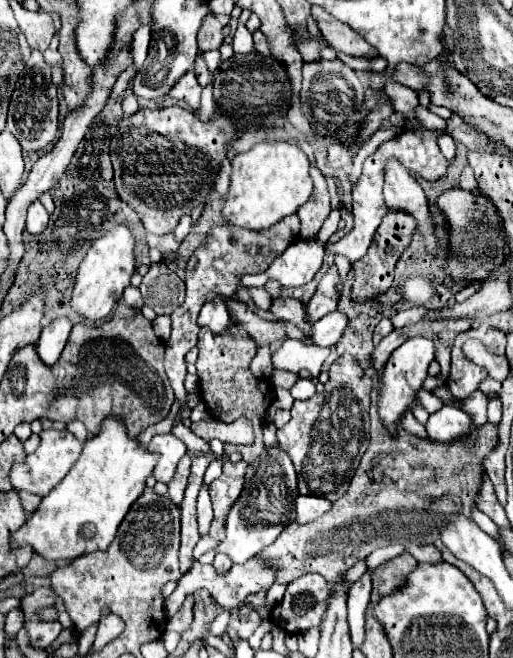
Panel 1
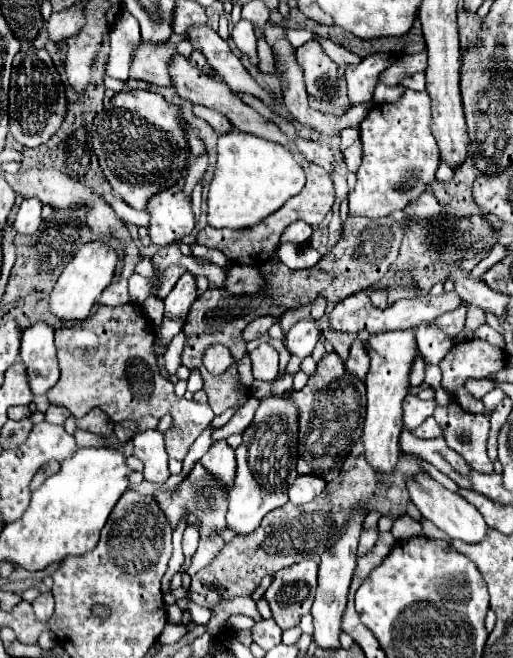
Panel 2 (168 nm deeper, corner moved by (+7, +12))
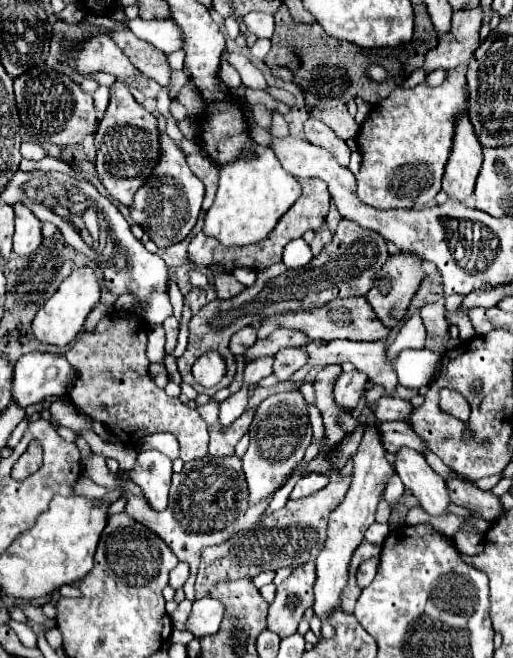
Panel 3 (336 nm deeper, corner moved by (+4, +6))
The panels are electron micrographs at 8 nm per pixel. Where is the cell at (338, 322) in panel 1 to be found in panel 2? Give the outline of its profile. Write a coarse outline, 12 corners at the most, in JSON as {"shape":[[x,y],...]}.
{"shape":[[300,320],[288,330],[288,352],[312,354],[320,340],[318,320]]}

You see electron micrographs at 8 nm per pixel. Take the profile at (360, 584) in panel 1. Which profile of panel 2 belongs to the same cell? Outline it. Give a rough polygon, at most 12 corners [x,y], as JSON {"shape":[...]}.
{"shape":[[378,530],[362,532],[358,558],[368,554],[378,540]]}

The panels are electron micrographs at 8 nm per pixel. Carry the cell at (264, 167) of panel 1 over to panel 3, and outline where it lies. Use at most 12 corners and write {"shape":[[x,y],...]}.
{"shape":[[273,150],[219,168],[205,236],[257,244],[301,196]]}

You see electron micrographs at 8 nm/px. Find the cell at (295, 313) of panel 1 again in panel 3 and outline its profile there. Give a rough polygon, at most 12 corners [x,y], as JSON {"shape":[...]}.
{"shape":[[213,274],[219,300],[233,298],[243,290],[231,274]]}

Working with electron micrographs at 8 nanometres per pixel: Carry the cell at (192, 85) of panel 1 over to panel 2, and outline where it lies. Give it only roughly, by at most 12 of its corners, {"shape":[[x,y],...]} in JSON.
{"shape":[[174,44],[134,52],[130,78],[174,86]]}

